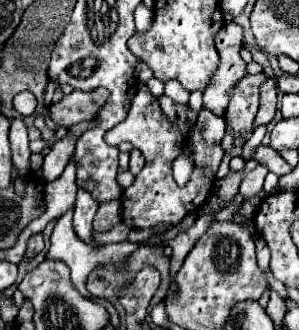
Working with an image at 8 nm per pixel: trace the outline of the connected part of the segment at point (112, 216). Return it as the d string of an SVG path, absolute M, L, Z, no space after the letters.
M109 200L109 202L103 202L99 206L93 228L101 232L101 230L107 230L107 228L113 228L119 220L121 220L121 202L119 200Z

